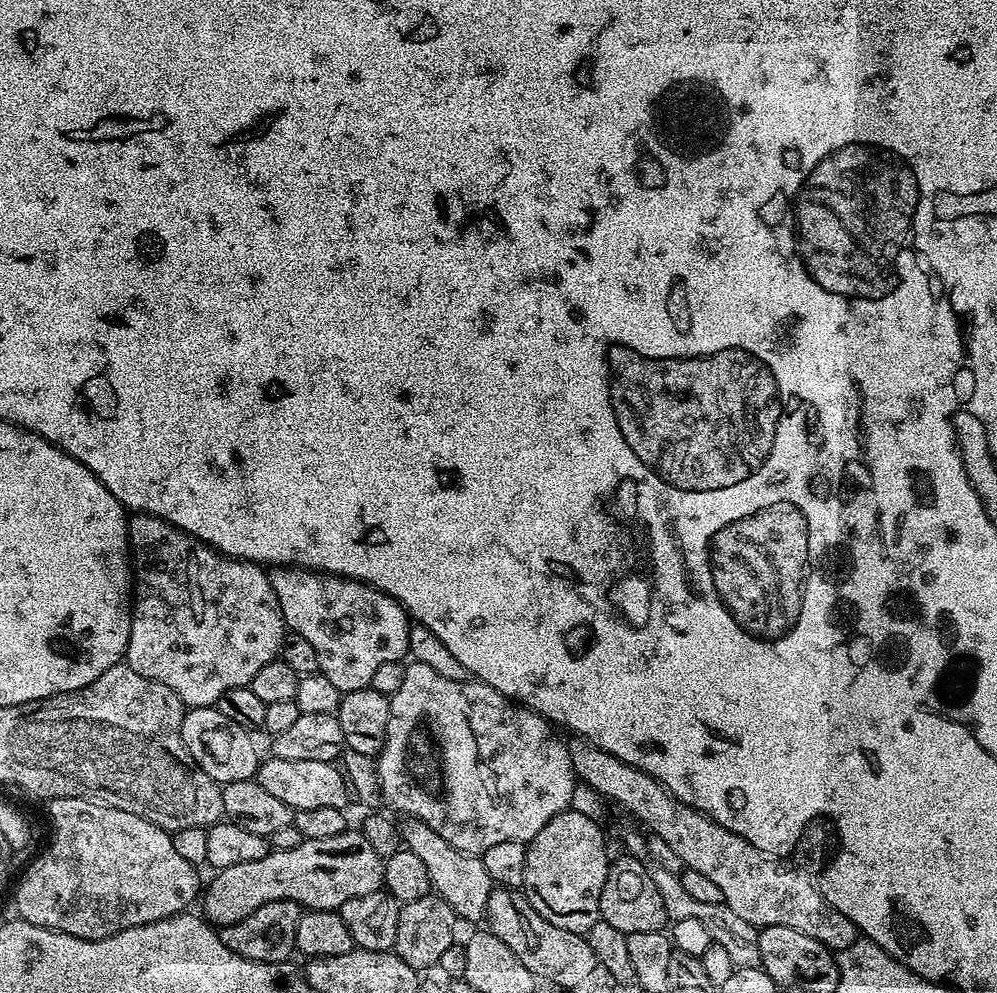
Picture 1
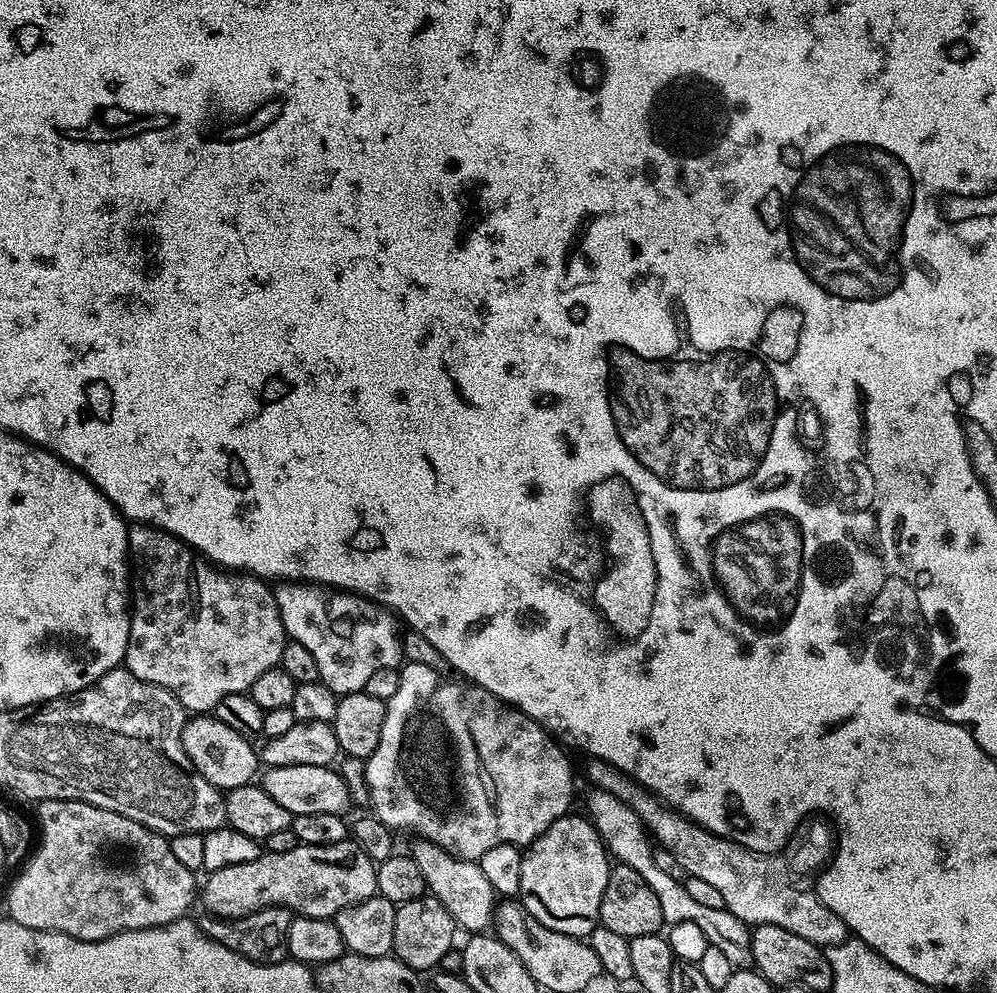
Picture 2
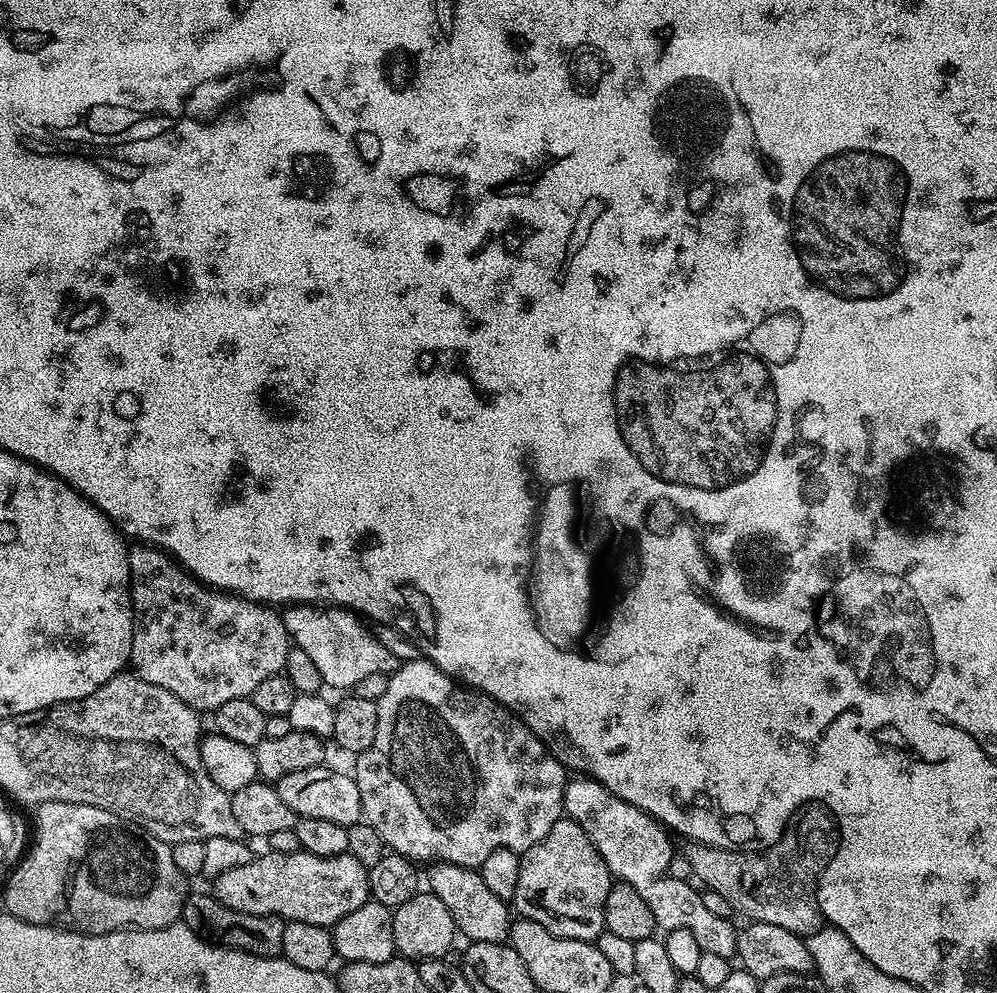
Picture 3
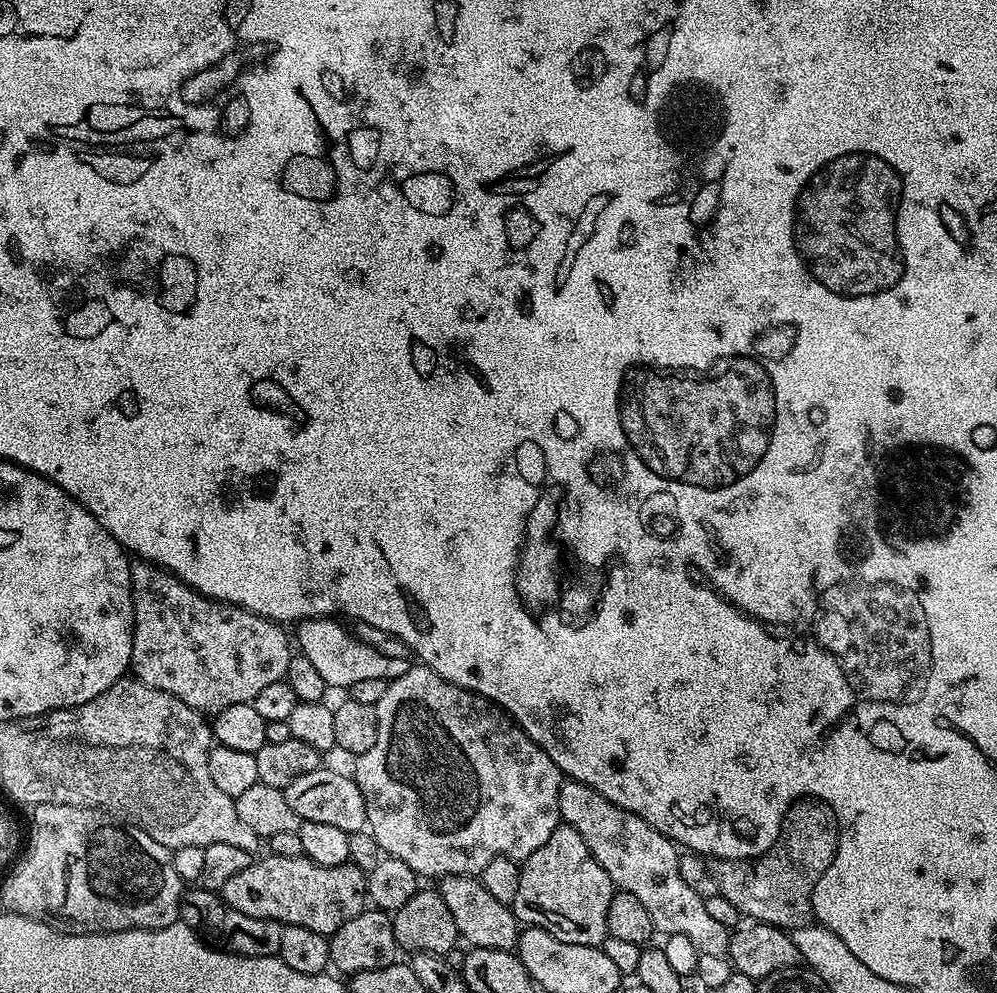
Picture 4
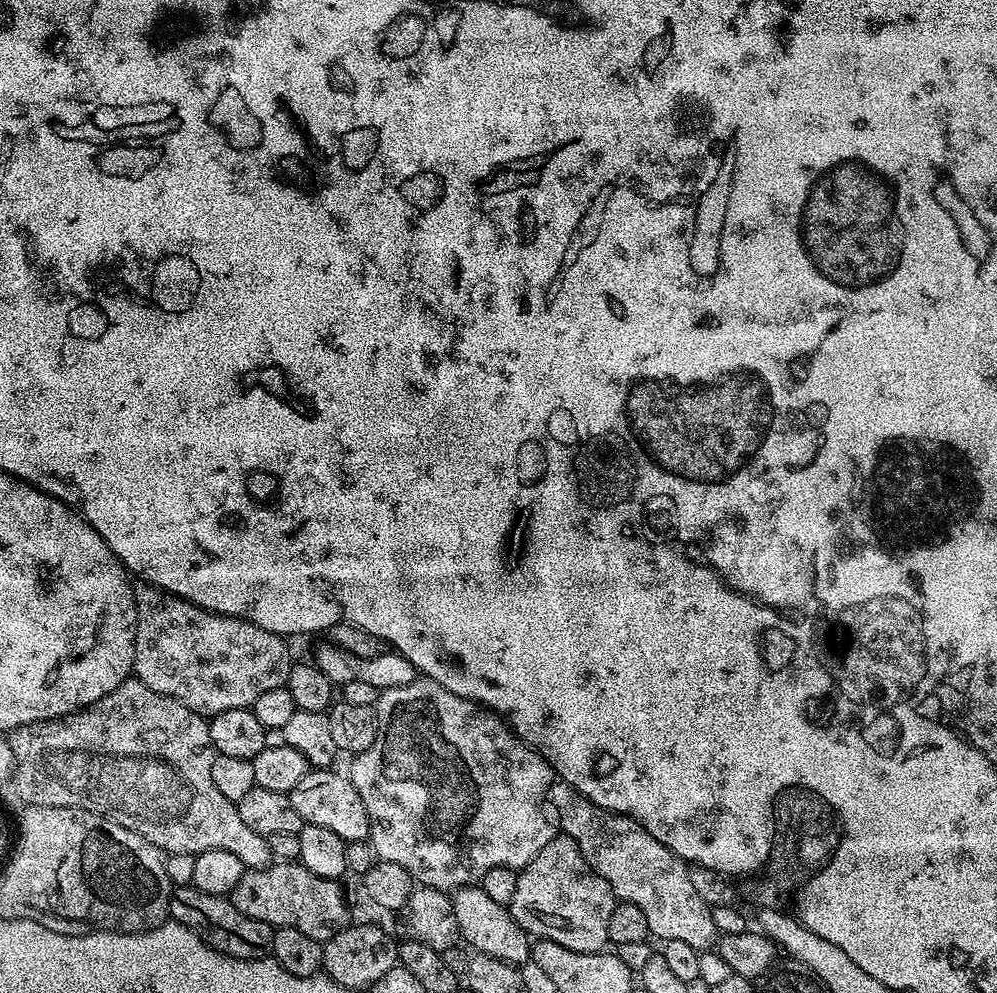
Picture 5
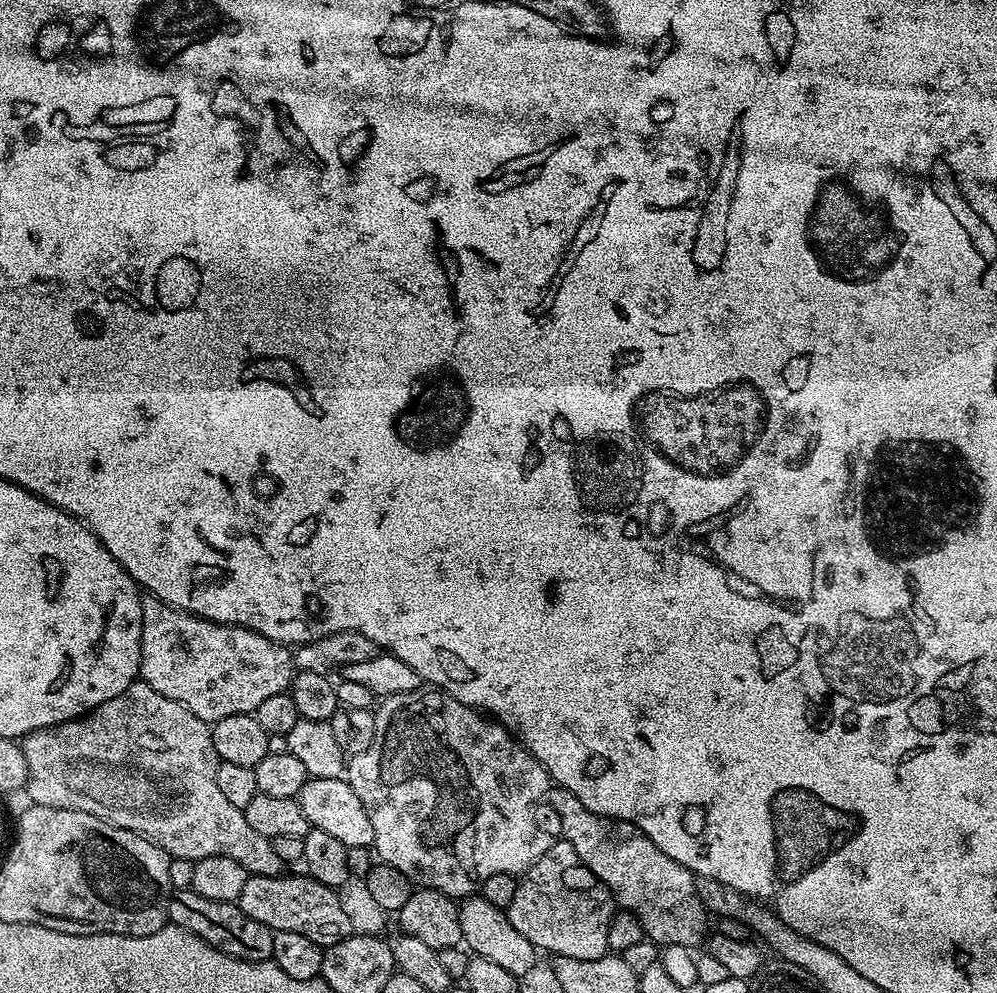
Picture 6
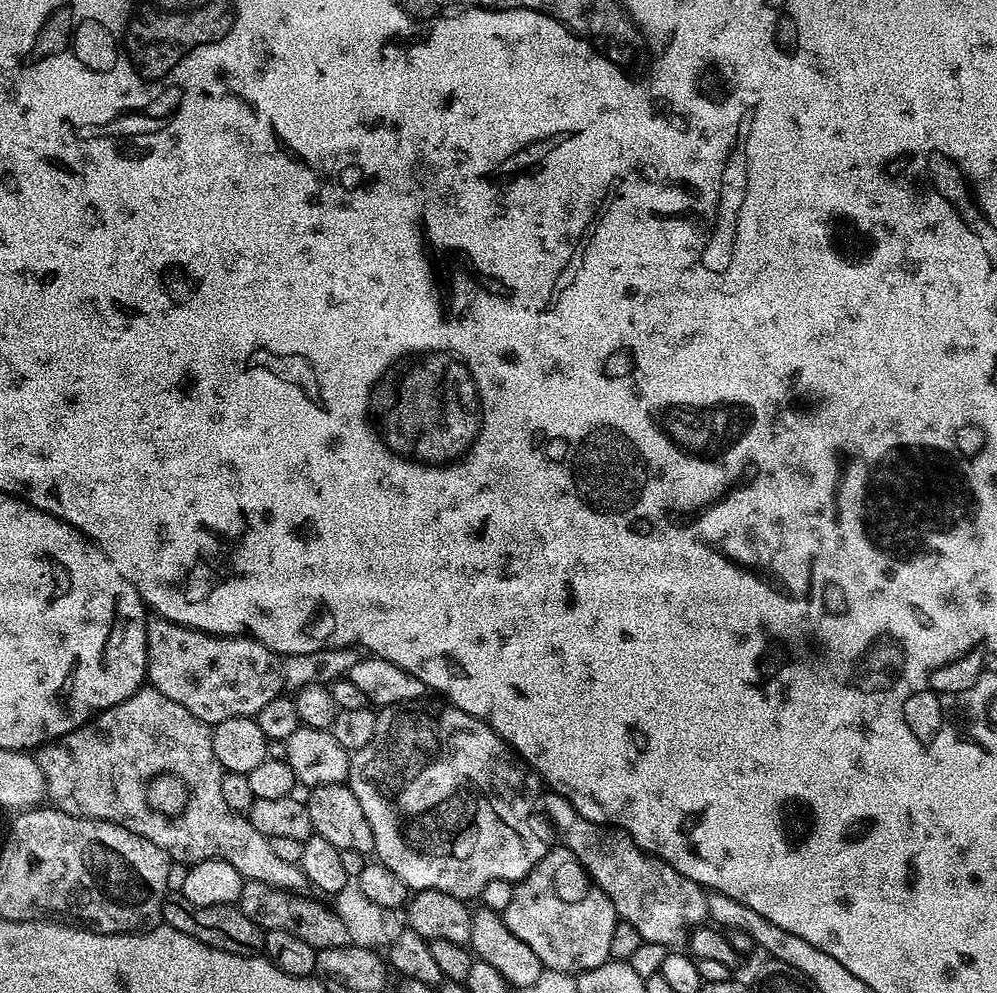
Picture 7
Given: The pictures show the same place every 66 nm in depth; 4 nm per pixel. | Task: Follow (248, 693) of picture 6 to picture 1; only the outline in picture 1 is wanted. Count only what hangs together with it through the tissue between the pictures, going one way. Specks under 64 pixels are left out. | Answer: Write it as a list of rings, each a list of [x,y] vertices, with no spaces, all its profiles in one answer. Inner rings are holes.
[[[136,514],[128,522],[128,543],[130,545],[130,564],[134,569],[134,595],[132,601],[132,625],[130,626],[130,642],[126,653],[126,663],[142,678],[150,678],[154,682],[162,682],[162,686],[170,686],[174,694],[188,708],[211,708],[231,688],[247,688],[252,683],[254,674],[266,666],[266,662],[277,659],[280,647],[286,635],[286,625],[282,606],[278,606],[278,594],[274,594],[269,573],[261,565],[253,564],[251,560],[242,560],[231,556],[224,556],[215,548],[208,547],[201,540],[175,528],[167,520],[160,520],[157,516]]]

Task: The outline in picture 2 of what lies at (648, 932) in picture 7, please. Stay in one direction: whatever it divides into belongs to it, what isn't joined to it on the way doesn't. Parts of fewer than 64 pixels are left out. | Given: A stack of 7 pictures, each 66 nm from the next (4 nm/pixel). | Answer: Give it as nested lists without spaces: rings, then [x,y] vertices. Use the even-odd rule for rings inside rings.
[[[592,790],[588,796],[586,815],[592,821],[609,853],[619,863],[630,866],[630,870],[638,870],[638,874],[646,878],[650,890],[654,890],[654,894],[658,896],[665,925],[671,926],[687,920],[694,922],[694,926],[699,926],[702,934],[706,934],[711,948],[719,950],[724,957],[730,958],[733,969],[744,970],[752,964],[752,934],[749,925],[738,919],[727,908],[710,910],[710,906],[701,906],[694,898],[690,898],[690,894],[681,881],[670,878],[670,874],[665,874],[657,866],[650,833],[644,827],[644,823],[640,821],[639,814],[630,805],[609,792]]]

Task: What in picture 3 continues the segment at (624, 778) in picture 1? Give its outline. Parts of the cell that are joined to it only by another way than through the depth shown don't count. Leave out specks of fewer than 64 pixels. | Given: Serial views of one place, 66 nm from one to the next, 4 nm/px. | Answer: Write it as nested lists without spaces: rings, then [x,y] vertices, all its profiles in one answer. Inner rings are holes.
[[[688,842],[683,845],[682,855],[688,859],[692,867],[692,875],[704,883],[709,892],[722,894],[726,902],[737,913],[748,916],[749,921],[770,926],[782,926],[782,930],[790,930],[796,936],[809,937],[825,927],[824,915],[816,901],[814,892],[807,886],[788,892],[789,881],[775,880],[768,874],[766,862],[756,857],[755,852],[741,852],[735,848],[715,848],[709,844]]]

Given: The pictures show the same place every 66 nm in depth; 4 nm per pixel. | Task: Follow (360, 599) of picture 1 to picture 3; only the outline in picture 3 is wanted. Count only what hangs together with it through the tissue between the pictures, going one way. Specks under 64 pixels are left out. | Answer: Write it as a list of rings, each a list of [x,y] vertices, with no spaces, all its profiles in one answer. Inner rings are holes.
[[[293,604],[283,609],[284,625],[288,631],[289,641],[295,647],[306,650],[306,655],[311,658],[318,666],[322,674],[325,685],[332,688],[348,688],[344,690],[355,689],[362,678],[370,674],[393,673],[398,667],[398,662],[390,650],[380,641],[379,635],[375,631],[371,632],[367,628],[369,625],[357,613],[339,606],[317,606],[315,604]]]

